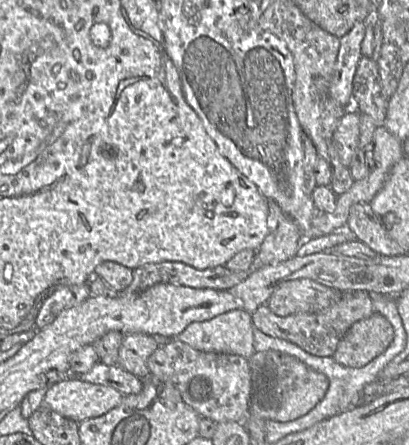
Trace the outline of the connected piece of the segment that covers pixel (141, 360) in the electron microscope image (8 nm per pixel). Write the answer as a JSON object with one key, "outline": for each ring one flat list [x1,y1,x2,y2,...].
{"outline":[[143,333,124,334,117,364,141,379,149,377,147,360,160,346,158,339]]}

